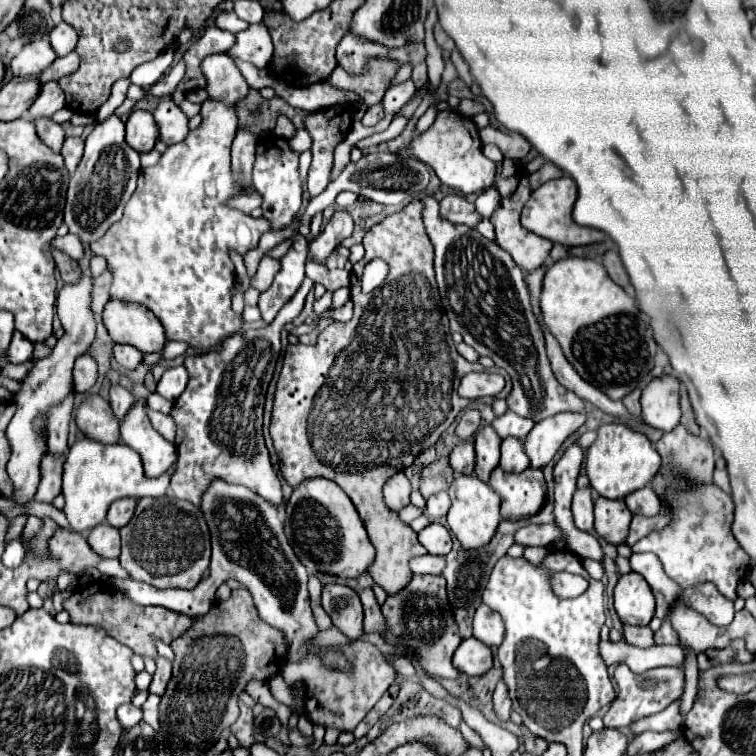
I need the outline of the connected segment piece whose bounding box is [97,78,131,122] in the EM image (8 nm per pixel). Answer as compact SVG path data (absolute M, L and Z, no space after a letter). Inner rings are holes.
M129 78L117 80L117 82L113 84L113 88L111 88L111 96L107 98L107 102L105 102L105 104L99 108L99 112L97 112L97 120L99 120L99 122L105 120L107 116L111 116L111 114L123 104L123 100L127 98L127 88L129 88L129 84L131 84Z

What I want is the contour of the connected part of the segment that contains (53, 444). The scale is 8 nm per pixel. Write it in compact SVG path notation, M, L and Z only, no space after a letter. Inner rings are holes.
M71 390L65 400L57 406L51 406L49 424L47 424L47 450L51 454L65 454L67 452L67 434L69 434L69 420L73 412L75 390Z

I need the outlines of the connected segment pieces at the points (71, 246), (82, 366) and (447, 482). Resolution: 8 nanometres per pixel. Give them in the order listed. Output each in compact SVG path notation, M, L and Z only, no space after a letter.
M67 234L67 236L63 236L63 238L55 238L53 240L53 246L57 248L57 250L61 250L61 252L65 252L65 254L69 254L71 258L75 258L75 260L79 260L79 258L83 258L83 254L85 254L85 250L83 250L83 244L81 244L81 240L75 236L75 234Z
M87 354L79 356L75 360L73 378L75 378L77 392L89 392L93 388L93 382L97 380L97 362Z
M443 456L435 462L431 462L429 466L425 466L421 470L421 480L419 480L419 490L423 494L423 498L429 498L441 490L447 490L451 486L455 472L449 466L449 460Z

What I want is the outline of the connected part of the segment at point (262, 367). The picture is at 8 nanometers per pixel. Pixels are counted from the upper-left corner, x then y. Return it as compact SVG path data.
M305 278L299 292L295 292L295 296L279 310L279 316L275 316L275 320L265 328L241 330L223 340L219 350L185 358L189 384L171 410L177 424L177 472L171 478L171 490L177 498L199 506L201 494L209 482L213 478L221 478L231 484L247 486L275 506L283 502L281 482L271 466L263 440L263 406L267 386L281 352L279 332L285 324L299 316L311 288L313 282Z

